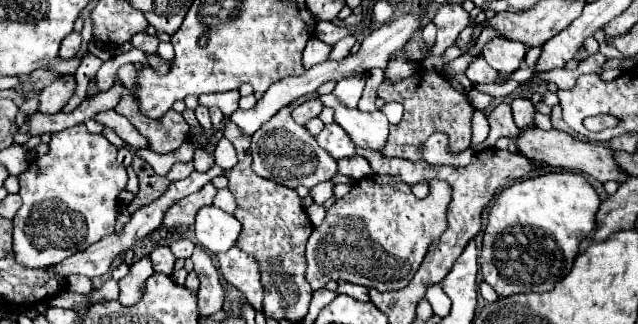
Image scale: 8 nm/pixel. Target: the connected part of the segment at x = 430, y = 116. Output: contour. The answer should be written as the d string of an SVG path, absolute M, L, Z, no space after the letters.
M418 70L414 76L390 84L382 82L378 88L378 96L384 100L396 100L404 104L404 116L396 126L390 126L390 136L384 148L384 156L396 156L404 158L410 162L422 160L422 146L426 144L426 138L430 134L442 132L448 136L448 146L450 152L462 152L470 148L470 136L472 136L472 116L474 116L474 106L450 86L450 82L436 72L428 70Z

